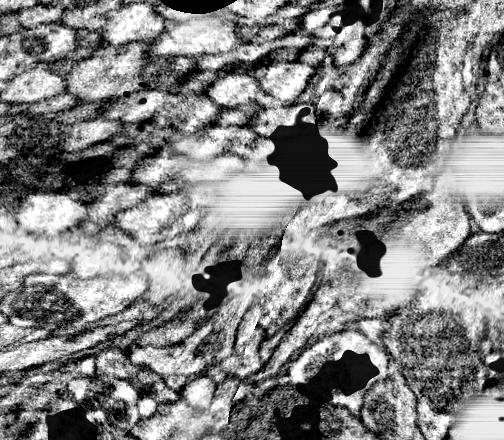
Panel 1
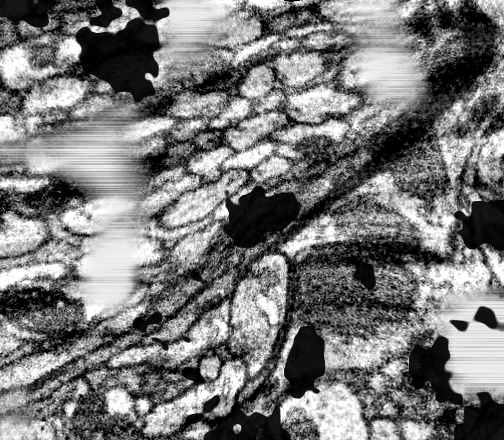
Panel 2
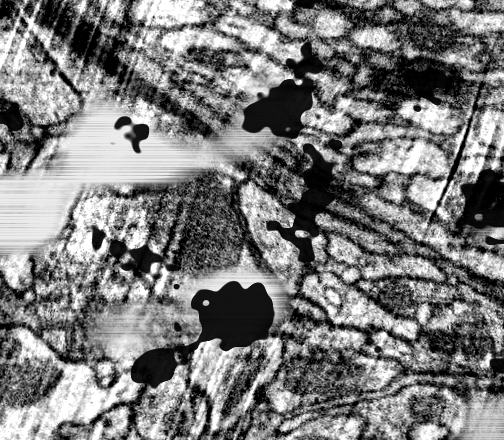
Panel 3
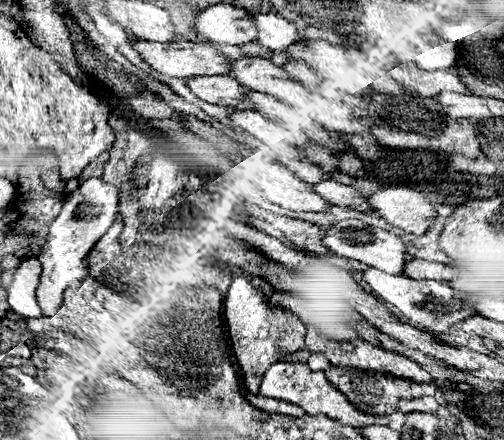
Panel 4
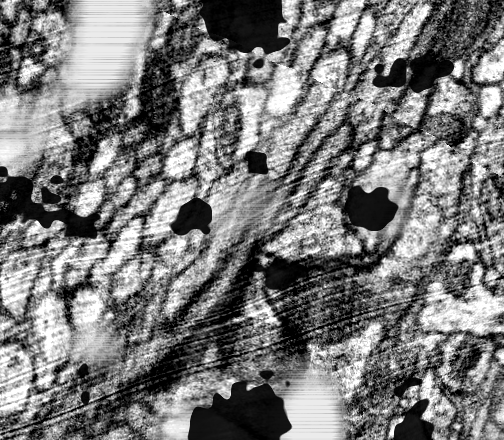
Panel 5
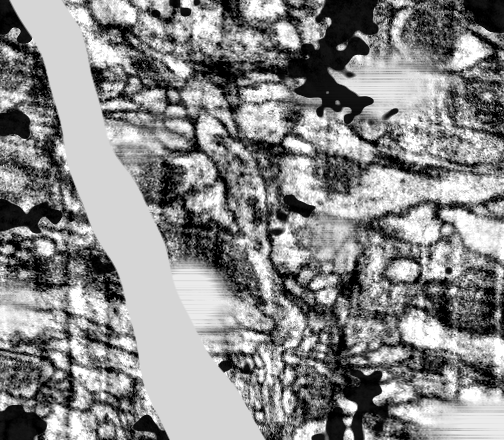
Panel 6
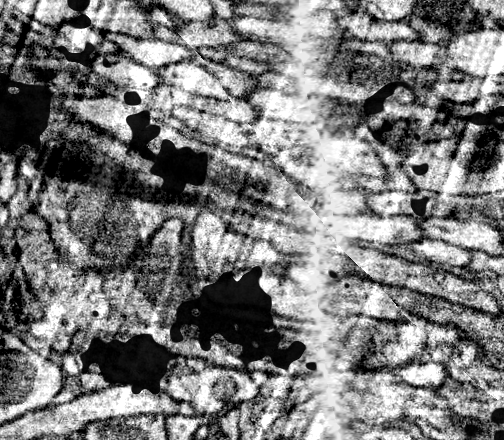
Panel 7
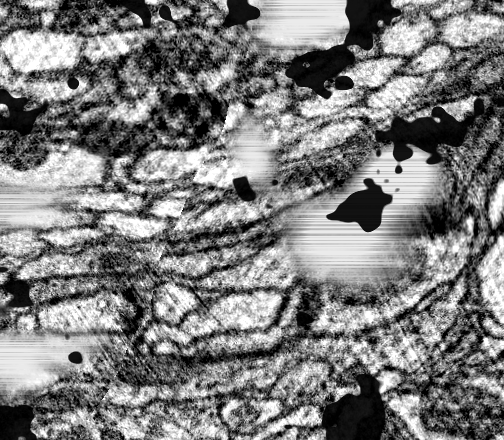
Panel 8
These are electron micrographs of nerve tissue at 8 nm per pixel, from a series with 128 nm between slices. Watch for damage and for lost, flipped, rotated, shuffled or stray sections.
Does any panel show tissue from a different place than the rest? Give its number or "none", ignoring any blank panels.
6

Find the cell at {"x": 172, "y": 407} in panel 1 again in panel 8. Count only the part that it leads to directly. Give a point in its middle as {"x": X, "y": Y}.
{"x": 246, "y": 310}

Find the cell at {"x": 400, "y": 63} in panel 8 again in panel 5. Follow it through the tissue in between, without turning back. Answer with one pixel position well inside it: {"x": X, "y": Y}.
{"x": 124, "y": 247}

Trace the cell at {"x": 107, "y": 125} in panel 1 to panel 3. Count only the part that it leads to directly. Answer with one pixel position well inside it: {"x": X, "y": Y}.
{"x": 375, "y": 37}

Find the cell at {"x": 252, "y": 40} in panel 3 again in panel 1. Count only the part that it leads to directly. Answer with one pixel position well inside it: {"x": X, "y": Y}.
{"x": 218, "y": 140}

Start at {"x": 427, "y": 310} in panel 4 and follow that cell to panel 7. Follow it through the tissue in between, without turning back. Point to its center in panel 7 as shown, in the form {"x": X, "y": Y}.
{"x": 398, "y": 230}

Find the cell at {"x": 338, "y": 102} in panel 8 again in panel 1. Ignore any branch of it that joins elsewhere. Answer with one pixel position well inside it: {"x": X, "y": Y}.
{"x": 165, "y": 216}

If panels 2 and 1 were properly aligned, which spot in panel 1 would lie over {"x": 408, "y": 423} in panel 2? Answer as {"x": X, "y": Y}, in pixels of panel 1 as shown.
{"x": 427, "y": 385}

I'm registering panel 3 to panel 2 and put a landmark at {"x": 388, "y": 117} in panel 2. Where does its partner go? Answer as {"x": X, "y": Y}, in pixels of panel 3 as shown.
{"x": 148, "y": 34}

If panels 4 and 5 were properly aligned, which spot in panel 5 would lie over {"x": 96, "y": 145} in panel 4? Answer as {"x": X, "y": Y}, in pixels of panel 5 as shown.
{"x": 129, "y": 412}

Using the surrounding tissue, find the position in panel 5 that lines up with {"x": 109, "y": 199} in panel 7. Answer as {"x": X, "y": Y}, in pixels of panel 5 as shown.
{"x": 256, "y": 347}

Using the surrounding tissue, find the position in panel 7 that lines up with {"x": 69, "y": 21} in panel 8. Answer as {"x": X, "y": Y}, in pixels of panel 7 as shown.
{"x": 441, "y": 25}

